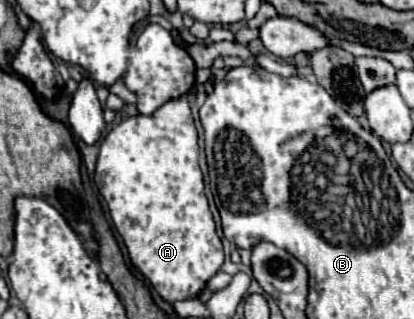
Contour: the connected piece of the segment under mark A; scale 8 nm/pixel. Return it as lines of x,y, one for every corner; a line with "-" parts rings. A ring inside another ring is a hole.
185,95
165,103
149,117
137,115
119,121
101,141
95,185
109,205
113,223
127,245
133,265
151,281
165,301
175,303
195,297
223,265
223,245
215,233
215,221
203,191
197,129

